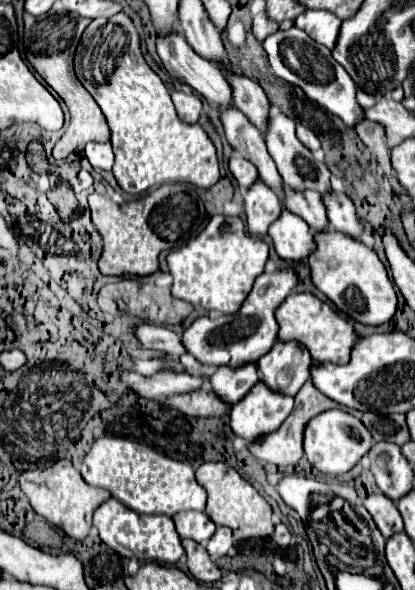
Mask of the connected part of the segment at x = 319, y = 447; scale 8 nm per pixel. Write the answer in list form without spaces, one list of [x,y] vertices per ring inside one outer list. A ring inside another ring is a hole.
[[[340,408],[320,412],[318,416],[310,418],[308,424],[304,426],[304,454],[308,462],[320,472],[330,474],[330,476],[338,476],[354,468],[360,462],[360,458],[370,450],[372,442],[374,440],[368,428],[356,416]]]

